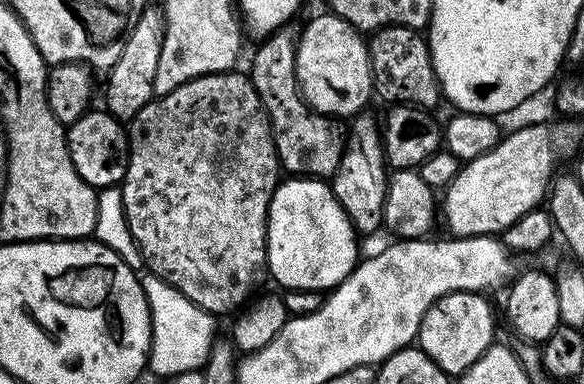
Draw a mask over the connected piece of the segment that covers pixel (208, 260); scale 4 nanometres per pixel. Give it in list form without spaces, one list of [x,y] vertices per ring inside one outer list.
[[[239,72],[214,73],[210,77],[200,77],[184,86],[176,94],[177,102],[162,117],[155,118],[137,138],[135,136],[132,138],[129,147],[129,166],[125,172],[125,180],[119,186],[125,204],[125,218],[129,220],[129,230],[132,231],[133,240],[141,250],[144,264],[146,266],[149,264],[148,272],[175,287],[200,309],[206,309],[214,315],[235,312],[264,283],[265,277],[267,281],[270,276],[269,204],[273,202],[273,194],[277,191],[283,169],[278,149],[273,142],[273,129],[269,126],[269,117],[265,114],[263,103],[255,91],[252,80]]]

